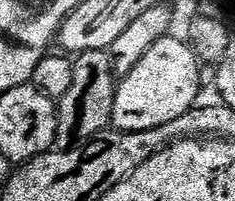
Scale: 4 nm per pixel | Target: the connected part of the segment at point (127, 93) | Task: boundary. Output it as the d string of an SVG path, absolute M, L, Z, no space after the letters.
M167 36L159 40L159 44L151 44L151 48L127 76L116 83L113 95L113 121L112 129L123 132L143 132L147 128L159 128L159 124L168 124L183 112L193 109L198 105L197 93L201 90L201 71L203 66L198 61L196 52L189 45L188 41Z

